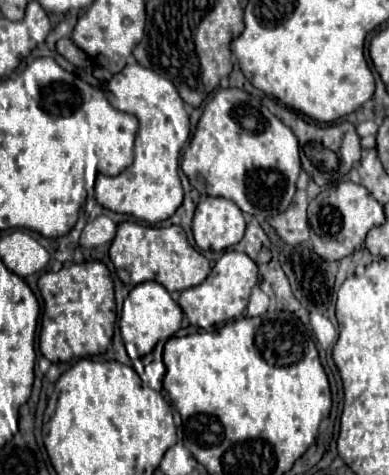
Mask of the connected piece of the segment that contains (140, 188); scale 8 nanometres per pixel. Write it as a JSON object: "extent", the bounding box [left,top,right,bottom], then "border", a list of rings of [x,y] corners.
{"extent":[95,62,191,224],"border":[[[137,62],[127,64],[121,72],[117,72],[109,80],[107,90],[109,102],[117,110],[137,116],[139,130],[135,136],[135,162],[119,176],[97,174],[95,200],[107,210],[131,214],[149,224],[163,222],[171,218],[183,202],[179,154],[191,136],[185,104],[171,82]]]}

